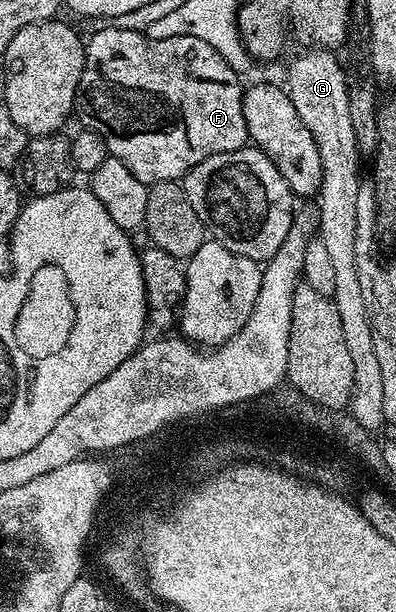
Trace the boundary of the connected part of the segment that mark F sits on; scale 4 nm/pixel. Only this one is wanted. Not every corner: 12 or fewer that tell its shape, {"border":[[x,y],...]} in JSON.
{"border":[[114,25],[74,114],[148,185],[248,146],[245,87],[201,37]]}

